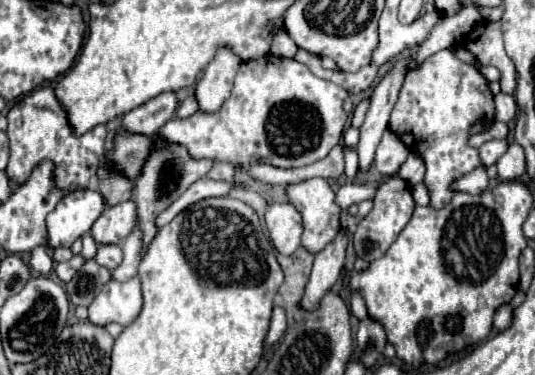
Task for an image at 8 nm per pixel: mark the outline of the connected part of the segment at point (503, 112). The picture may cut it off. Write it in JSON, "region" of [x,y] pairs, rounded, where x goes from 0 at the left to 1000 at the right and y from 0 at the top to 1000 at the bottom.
{"region":[[[929,251],[925,256],[925,320],[936,325],[955,325],[966,304],[966,283],[963,283],[963,261],[959,256],[944,256],[944,251]]]}

